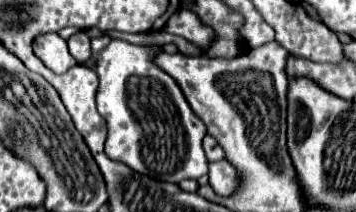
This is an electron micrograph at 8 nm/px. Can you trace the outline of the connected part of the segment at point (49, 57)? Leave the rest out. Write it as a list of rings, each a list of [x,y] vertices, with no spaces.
[[[45,33],[35,39],[35,55],[57,75],[67,73],[67,69],[75,67],[77,61],[69,53],[67,41],[57,33]]]

